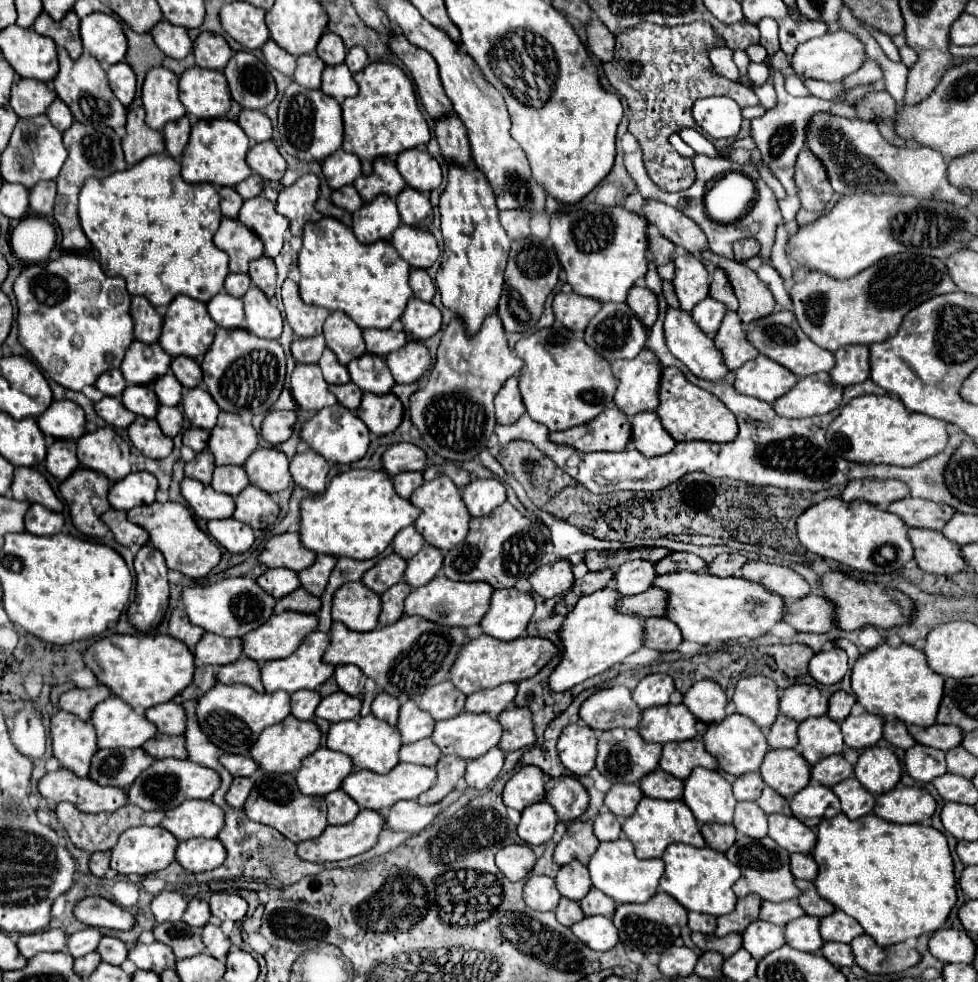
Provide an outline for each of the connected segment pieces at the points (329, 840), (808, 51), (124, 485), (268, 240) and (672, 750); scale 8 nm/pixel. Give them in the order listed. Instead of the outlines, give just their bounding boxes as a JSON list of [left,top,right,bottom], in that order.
[[297,810,385,862],[789,30,865,82],[109,472,157,510],[239,194,287,258],[659,738,717,780]]

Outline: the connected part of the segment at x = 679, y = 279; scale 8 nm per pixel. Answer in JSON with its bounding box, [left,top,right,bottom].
[673,254,709,312]

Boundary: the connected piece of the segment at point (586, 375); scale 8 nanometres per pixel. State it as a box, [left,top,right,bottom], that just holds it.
[515,326,617,432]

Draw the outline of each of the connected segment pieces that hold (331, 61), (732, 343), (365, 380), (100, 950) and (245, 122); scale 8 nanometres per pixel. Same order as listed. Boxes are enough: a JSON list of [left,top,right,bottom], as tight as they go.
[[317,32,347,66],[713,312,759,372],[347,356,395,394],[97,936,127,966],[239,110,273,144]]

